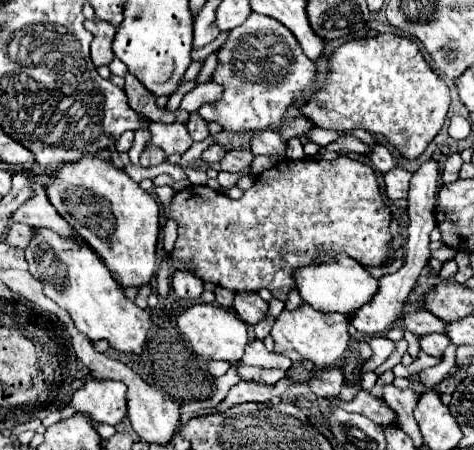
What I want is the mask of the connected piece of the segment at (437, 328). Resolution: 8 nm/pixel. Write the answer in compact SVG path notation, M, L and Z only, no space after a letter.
M415 310L403 314L403 328L413 332L415 336L423 336L431 332L445 332L445 322L441 322L437 316L433 316L427 310Z

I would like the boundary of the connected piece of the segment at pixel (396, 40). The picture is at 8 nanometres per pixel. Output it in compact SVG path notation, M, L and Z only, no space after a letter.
M379 34L341 44L329 56L329 76L323 90L315 90L299 110L317 128L333 132L361 128L371 134L381 134L403 158L415 160L441 130L449 102L449 86L425 62L415 40Z

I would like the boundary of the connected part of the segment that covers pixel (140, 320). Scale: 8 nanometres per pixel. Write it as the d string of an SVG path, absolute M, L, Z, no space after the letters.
M39 228L37 236L27 246L29 272L43 284L43 294L51 298L59 308L67 310L75 328L83 332L89 340L107 340L111 348L119 352L141 354L147 332L151 328L151 318L147 310L135 306L129 300L107 266L95 256L87 246L79 246L73 240L65 240L59 234Z

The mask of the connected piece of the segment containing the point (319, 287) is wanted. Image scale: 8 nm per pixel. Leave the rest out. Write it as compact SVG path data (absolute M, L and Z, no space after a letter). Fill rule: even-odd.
M335 256L333 262L307 264L303 268L297 268L293 278L303 302L321 312L347 314L351 310L357 310L363 304L367 304L367 300L371 300L379 288L377 280L367 270L363 270L363 266L357 260L351 260L347 256Z

